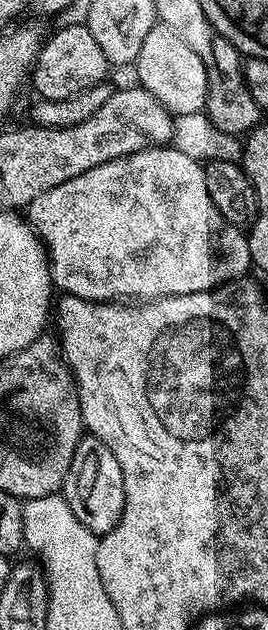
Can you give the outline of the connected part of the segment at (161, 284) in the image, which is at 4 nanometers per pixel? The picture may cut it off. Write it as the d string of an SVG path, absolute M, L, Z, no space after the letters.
M172 145L153 146L150 150L128 154L107 164L99 164L99 168L91 168L91 172L83 172L83 176L75 176L75 180L63 180L63 184L43 192L43 196L35 196L35 200L27 207L27 221L38 238L45 243L49 255L49 274L53 278L54 287L62 295L70 294L88 302L144 304L159 298L187 296L213 290L216 286L225 285L226 282L244 279L248 275L245 273L251 270L246 231L240 226L231 224L222 216L219 208L215 208L215 200L211 200L211 192L207 192L204 165L191 160L191 156L183 156L183 152L174 150Z

